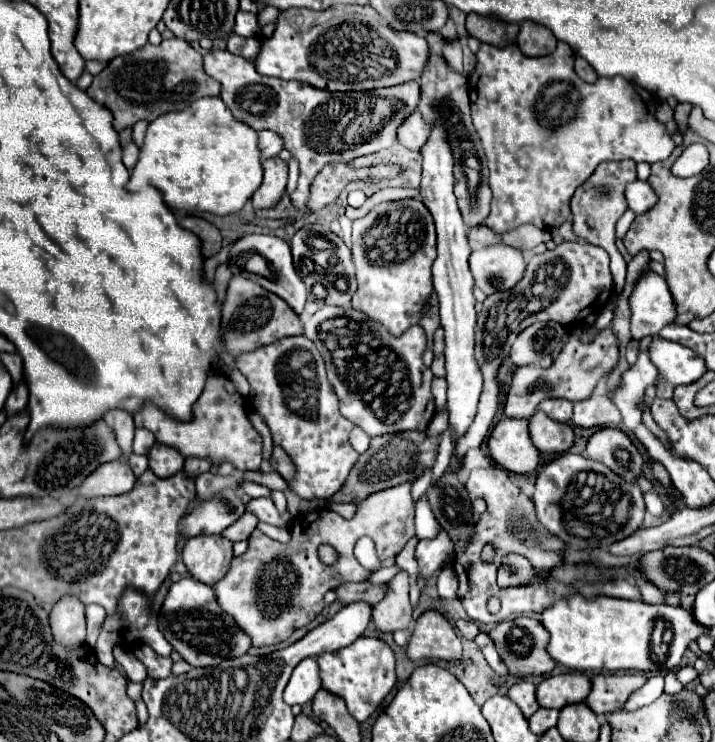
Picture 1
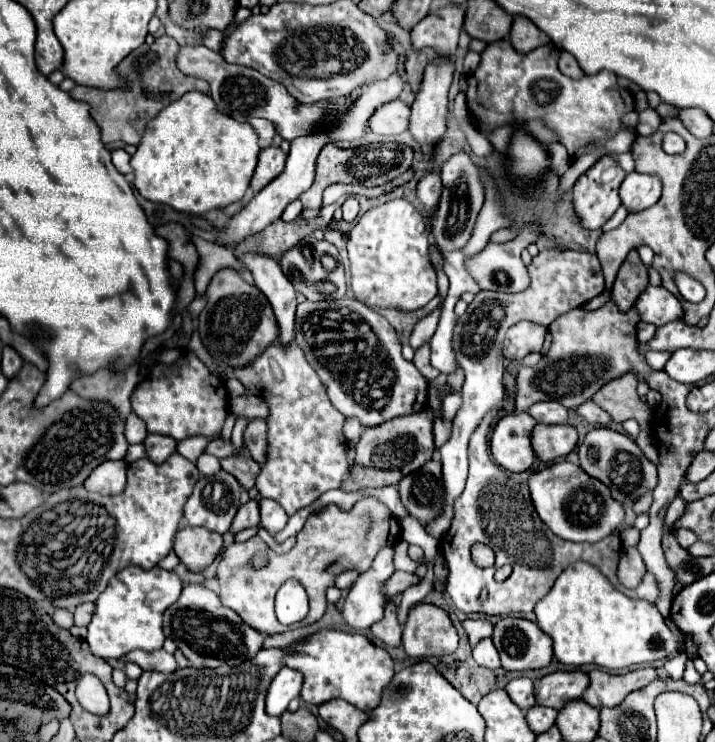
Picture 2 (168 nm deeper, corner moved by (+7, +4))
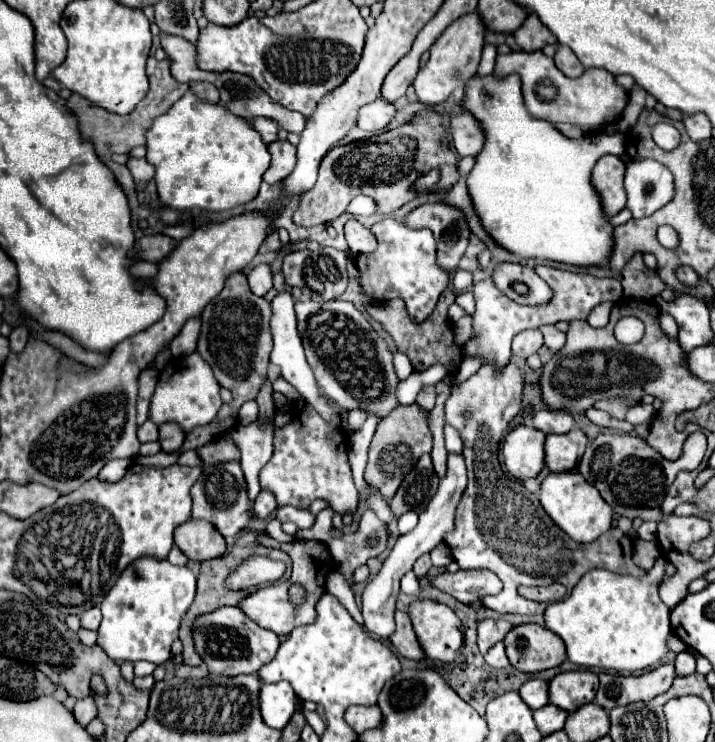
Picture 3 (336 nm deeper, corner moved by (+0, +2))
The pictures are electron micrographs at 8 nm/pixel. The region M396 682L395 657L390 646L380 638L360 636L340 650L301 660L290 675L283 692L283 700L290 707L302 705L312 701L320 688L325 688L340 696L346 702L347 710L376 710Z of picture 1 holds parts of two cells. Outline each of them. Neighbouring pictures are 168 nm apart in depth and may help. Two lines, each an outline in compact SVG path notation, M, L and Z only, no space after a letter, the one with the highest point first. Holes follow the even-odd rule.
M360 636L352 644L335 650L335 652L324 652L317 657L318 665L320 666L320 676L322 688L327 689L340 696L348 706L347 710L376 710L383 702L385 696L391 692L397 682L395 671L395 657L390 646L380 638L371 638Z
M309 656L295 666L283 692L286 704L302 705L312 701L316 692L322 688L320 666L316 656Z

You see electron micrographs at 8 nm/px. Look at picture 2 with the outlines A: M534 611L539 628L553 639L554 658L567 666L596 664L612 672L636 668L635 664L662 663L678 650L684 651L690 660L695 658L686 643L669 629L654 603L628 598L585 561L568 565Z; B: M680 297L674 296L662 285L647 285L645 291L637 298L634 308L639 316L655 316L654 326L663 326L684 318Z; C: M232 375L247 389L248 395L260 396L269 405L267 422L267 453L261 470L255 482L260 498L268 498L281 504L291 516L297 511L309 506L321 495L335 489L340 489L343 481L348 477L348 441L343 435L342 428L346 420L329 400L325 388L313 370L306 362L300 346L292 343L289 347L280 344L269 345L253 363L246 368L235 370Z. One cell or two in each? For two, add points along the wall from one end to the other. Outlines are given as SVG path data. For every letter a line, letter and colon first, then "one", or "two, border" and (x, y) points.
A: one
B: one
C: one

